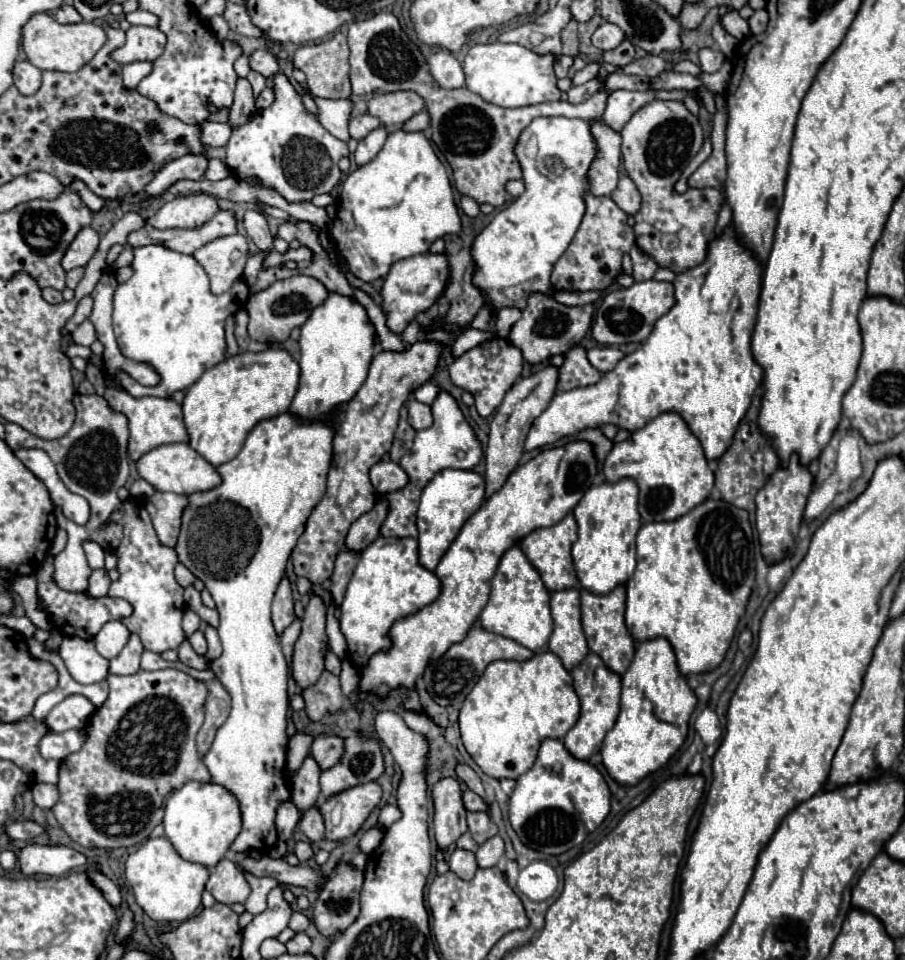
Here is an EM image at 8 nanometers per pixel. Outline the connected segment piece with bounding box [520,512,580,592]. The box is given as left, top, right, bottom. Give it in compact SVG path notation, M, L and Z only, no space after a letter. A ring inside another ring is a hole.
M566 514L558 524L548 526L548 528L538 528L534 532L530 532L522 542L520 548L522 552L528 556L528 560L532 562L532 566L540 572L542 582L546 584L546 588L550 592L562 590L562 588L580 588L578 576L574 572L574 562L572 562L572 554L570 548L576 540L576 520L574 514Z

